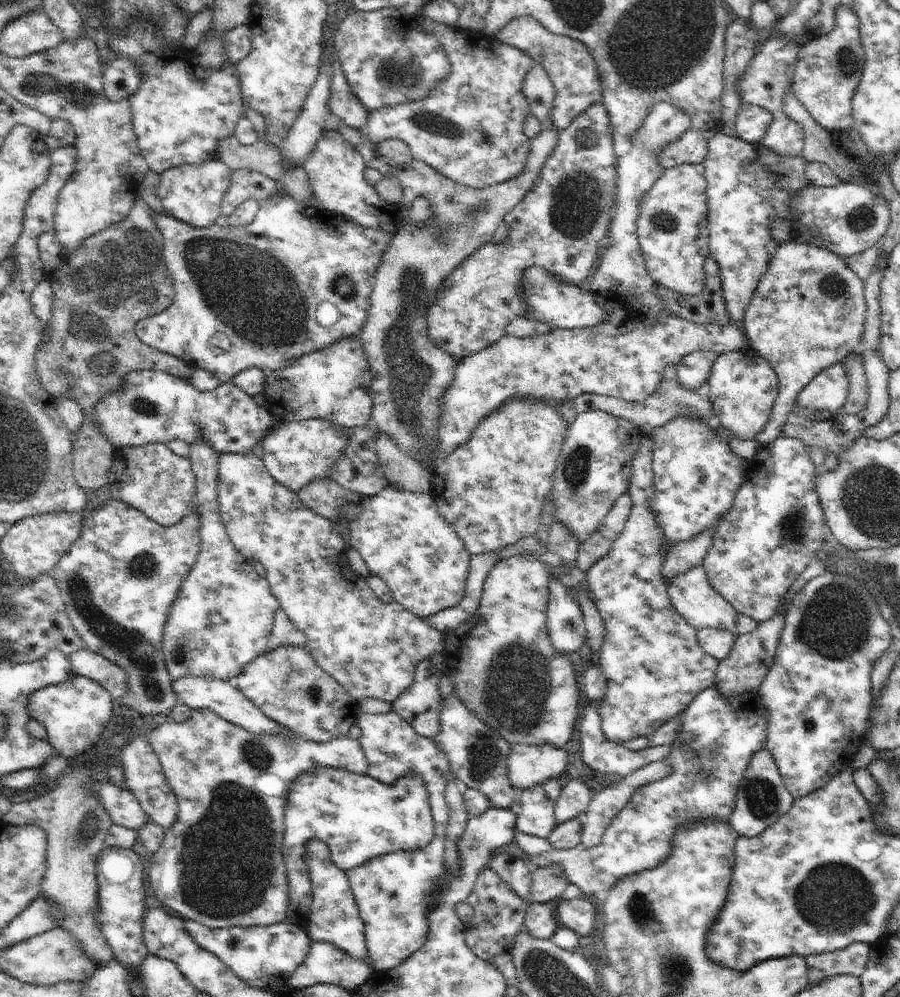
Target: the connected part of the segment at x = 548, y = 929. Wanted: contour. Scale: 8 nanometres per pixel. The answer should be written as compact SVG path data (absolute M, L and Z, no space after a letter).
M532 903L526 905L523 925L530 936L538 939L550 939L560 927L556 912L549 903Z

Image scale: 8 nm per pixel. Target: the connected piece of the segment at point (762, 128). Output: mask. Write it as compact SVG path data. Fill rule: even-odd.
M742 103L734 120L734 130L740 139L760 143L768 132L770 122L772 114L768 110L754 104Z

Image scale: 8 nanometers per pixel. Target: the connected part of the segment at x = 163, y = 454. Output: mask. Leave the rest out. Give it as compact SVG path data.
M164 443L126 446L114 452L114 463L108 472L112 497L140 510L164 527L176 525L190 510L196 494L196 478L189 458L171 452Z

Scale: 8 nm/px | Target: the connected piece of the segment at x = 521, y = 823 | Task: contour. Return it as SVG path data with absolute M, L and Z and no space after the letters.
M558 776L544 784L536 784L524 790L520 796L520 812L516 815L515 829L547 840L557 826L554 804L562 788L561 779Z

